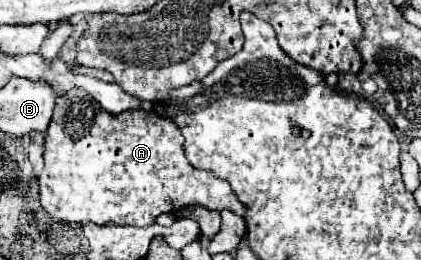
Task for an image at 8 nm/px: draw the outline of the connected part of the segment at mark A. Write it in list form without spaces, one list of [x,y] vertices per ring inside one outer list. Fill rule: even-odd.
[[[72,90],[56,98],[54,116],[46,130],[44,170],[38,174],[38,186],[42,208],[52,218],[62,222],[94,222],[100,226],[106,222],[116,222],[122,226],[144,228],[154,224],[156,216],[164,212],[174,214],[188,206],[202,206],[218,212],[232,210],[238,216],[246,214],[238,198],[234,198],[230,184],[220,182],[220,178],[214,178],[214,174],[206,174],[206,170],[192,168],[190,162],[186,162],[182,150],[182,132],[168,118],[144,110],[112,116],[102,110],[96,100],[84,94],[84,90]]]

